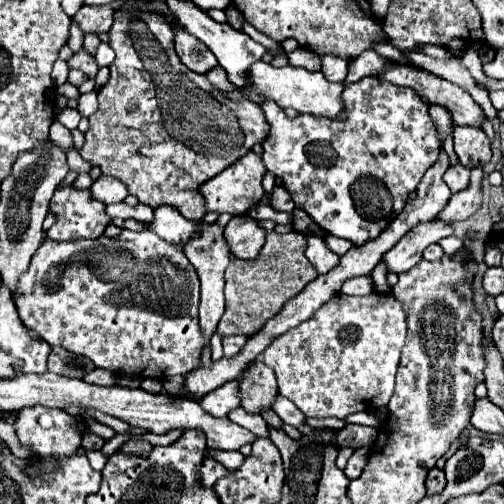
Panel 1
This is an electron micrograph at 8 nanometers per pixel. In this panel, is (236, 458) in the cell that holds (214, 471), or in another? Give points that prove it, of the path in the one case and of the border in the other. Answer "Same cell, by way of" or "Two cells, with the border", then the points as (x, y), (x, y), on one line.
Two cells, with the border (207, 455), (213, 456), (215, 459), (217, 459), (219, 463), (222, 463), (225, 467), (227, 467), (227, 469), (229, 469), (229, 471), (232, 472)

